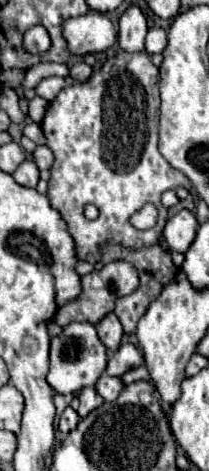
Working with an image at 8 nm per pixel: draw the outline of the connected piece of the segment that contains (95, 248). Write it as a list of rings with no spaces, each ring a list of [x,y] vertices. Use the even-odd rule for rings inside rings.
[[[119,51],[113,59],[107,59],[107,61],[103,63],[103,67],[101,67],[97,73],[93,73],[87,81],[83,81],[83,83],[69,83],[69,85],[49,103],[47,113],[45,113],[43,121],[41,121],[41,129],[43,129],[43,135],[45,135],[45,139],[47,139],[45,145],[47,145],[47,147],[53,151],[53,155],[55,155],[55,161],[53,161],[53,167],[51,167],[51,179],[49,179],[47,197],[49,197],[51,205],[65,217],[65,221],[67,221],[67,225],[69,225],[69,231],[71,231],[73,239],[77,241],[77,255],[79,255],[79,259],[85,259],[85,261],[89,261],[89,263],[101,261],[101,249],[103,249],[105,243],[123,245],[123,247],[127,247],[127,249],[145,249],[145,247],[149,247],[149,245],[159,243],[161,231],[163,231],[165,221],[167,221],[167,209],[161,205],[161,195],[163,195],[163,191],[167,191],[167,189],[179,189],[179,187],[191,189],[189,179],[187,179],[181,171],[173,169],[173,167],[169,165],[169,161],[159,153],[159,149],[157,149],[157,127],[159,127],[159,69],[151,63],[151,59],[149,59],[149,55],[147,55],[145,51],[143,51],[143,53],[125,53],[125,51]],[[145,203],[153,203],[153,205],[159,209],[159,219],[157,219],[157,225],[155,225],[153,229],[137,231],[137,229],[129,223],[129,217],[131,217],[135,211],[139,211]],[[85,205],[95,205],[95,207],[99,209],[99,217],[97,217],[95,221],[89,221],[89,219],[83,215]]]

